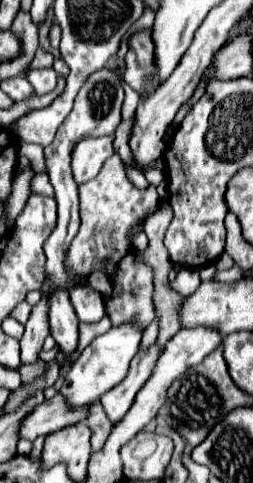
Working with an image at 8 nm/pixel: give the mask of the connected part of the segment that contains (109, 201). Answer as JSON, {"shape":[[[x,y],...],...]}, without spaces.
{"shape":[[[118,154],[105,161],[99,175],[79,187],[81,197],[81,229],[69,247],[69,269],[81,279],[81,285],[89,285],[105,299],[107,315],[113,325],[135,323],[137,329],[145,329],[153,319],[153,271],[147,265],[135,261],[135,253],[129,241],[129,229],[143,219],[159,203],[155,187],[141,191],[129,183],[124,163]]]}

